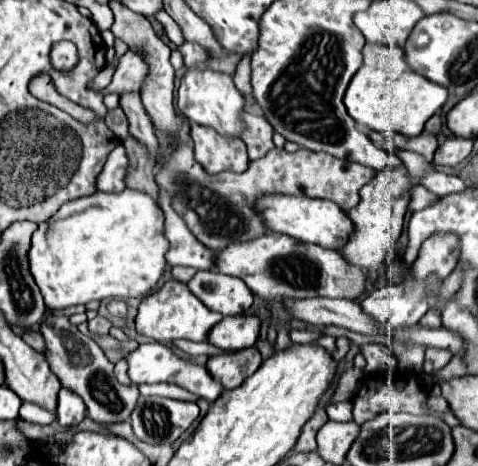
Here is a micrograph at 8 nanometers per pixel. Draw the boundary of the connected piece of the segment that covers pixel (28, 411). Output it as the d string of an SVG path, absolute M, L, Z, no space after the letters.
M23 402L21 410L19 410L19 418L25 422L35 422L35 424L51 424L57 416L55 416L55 412L49 412L45 408L41 408L39 404Z

